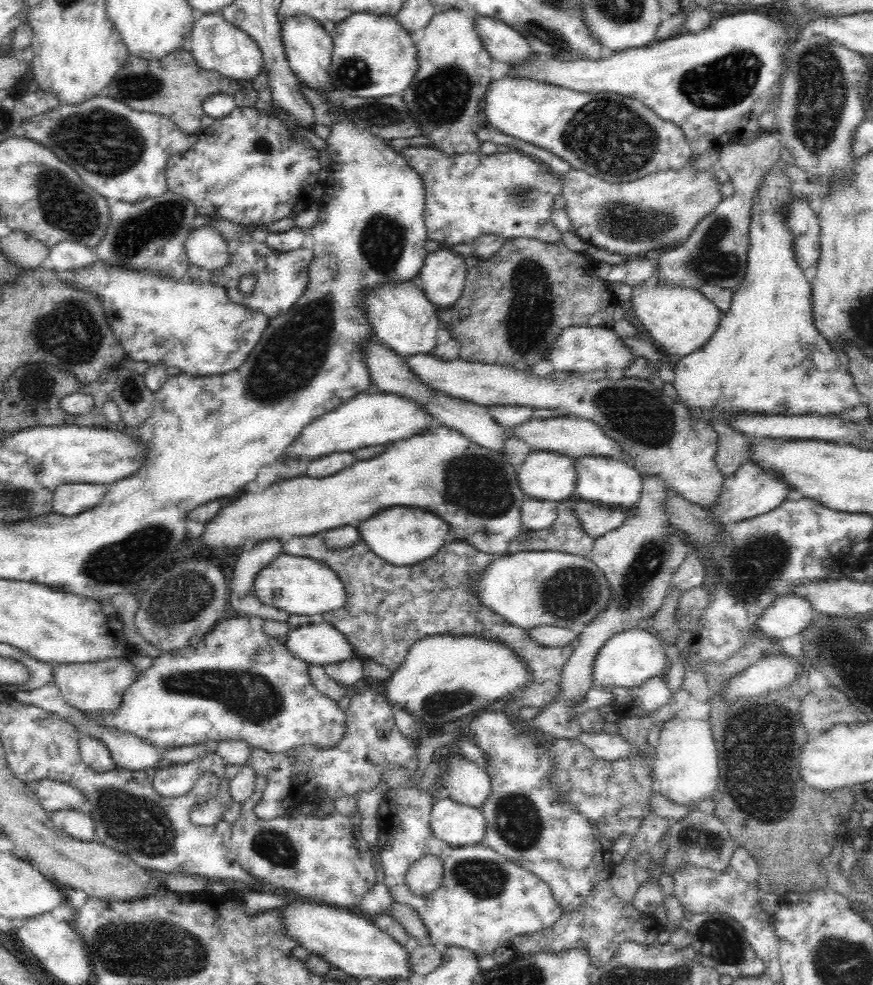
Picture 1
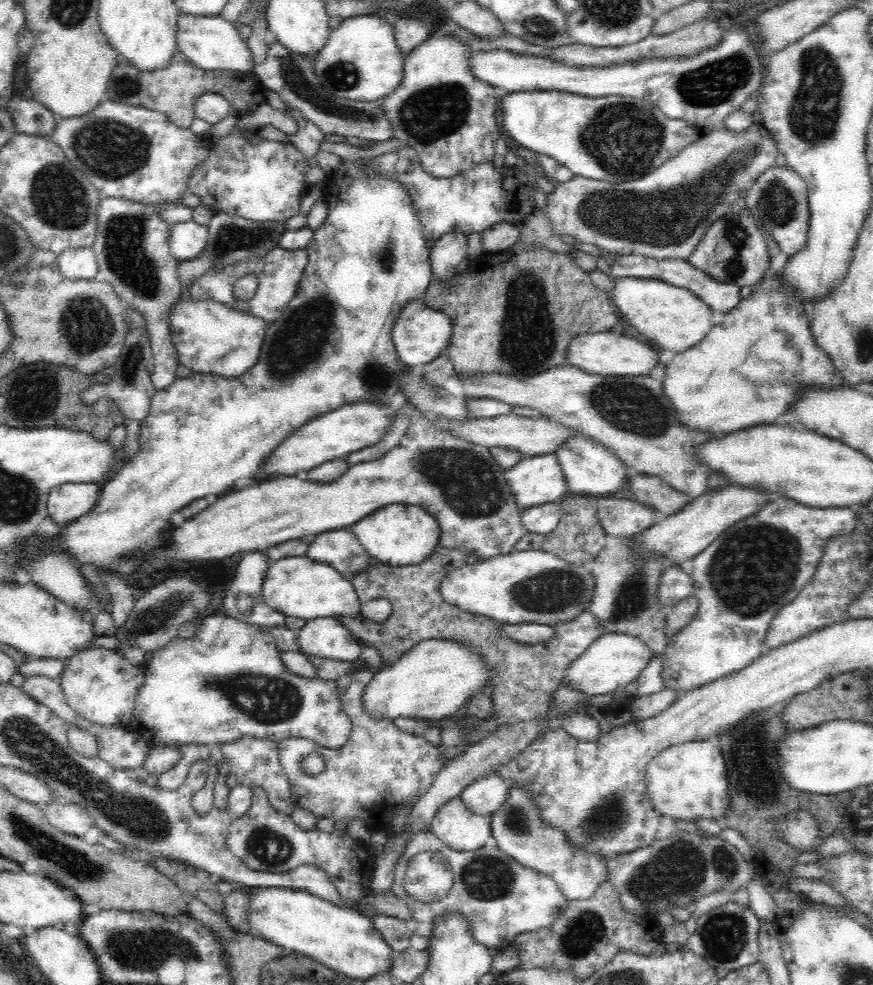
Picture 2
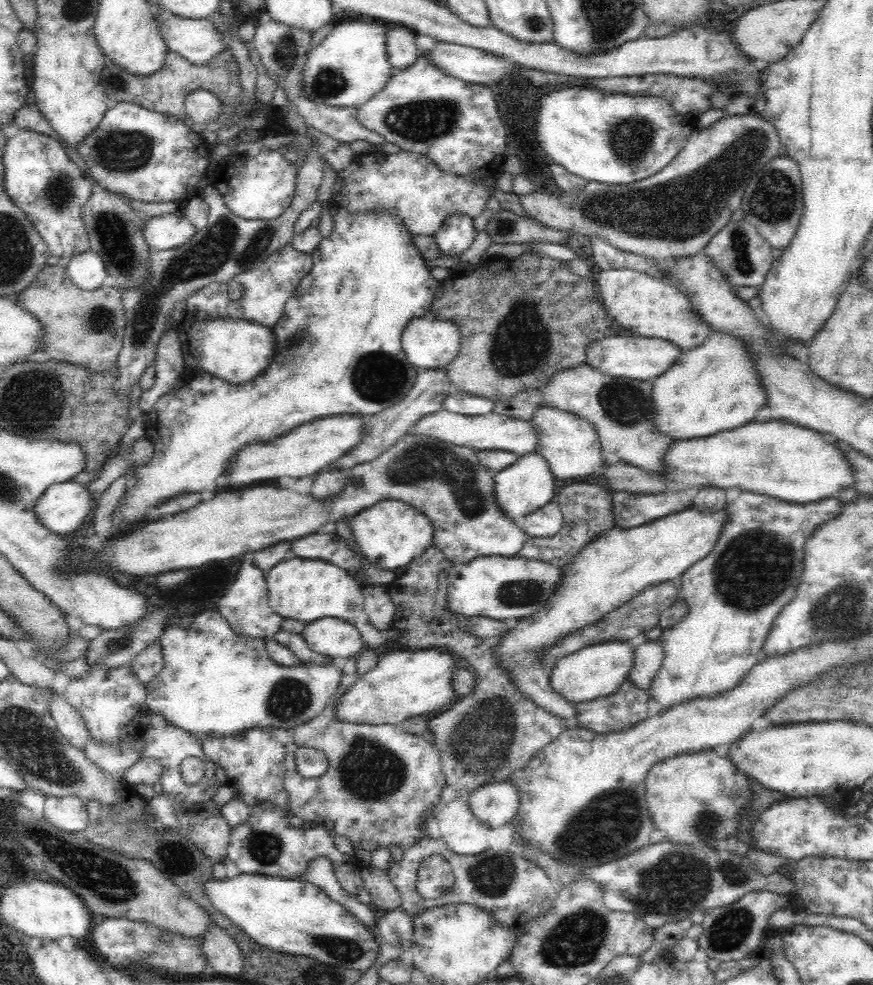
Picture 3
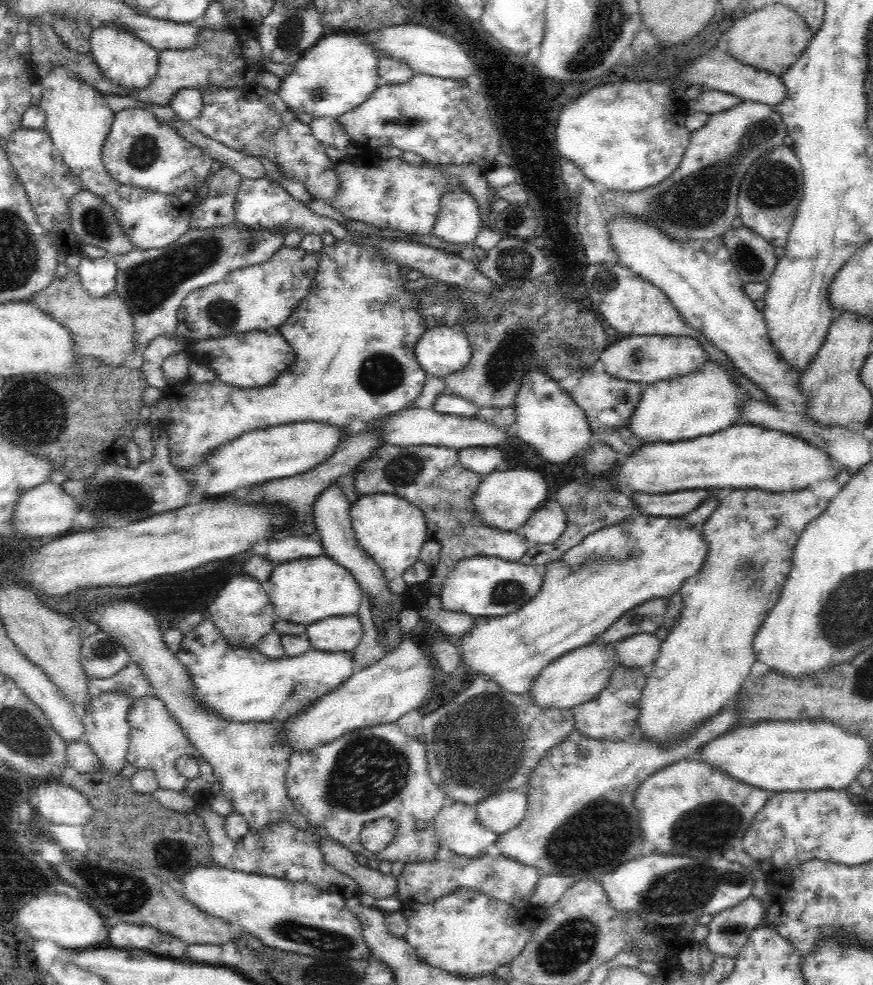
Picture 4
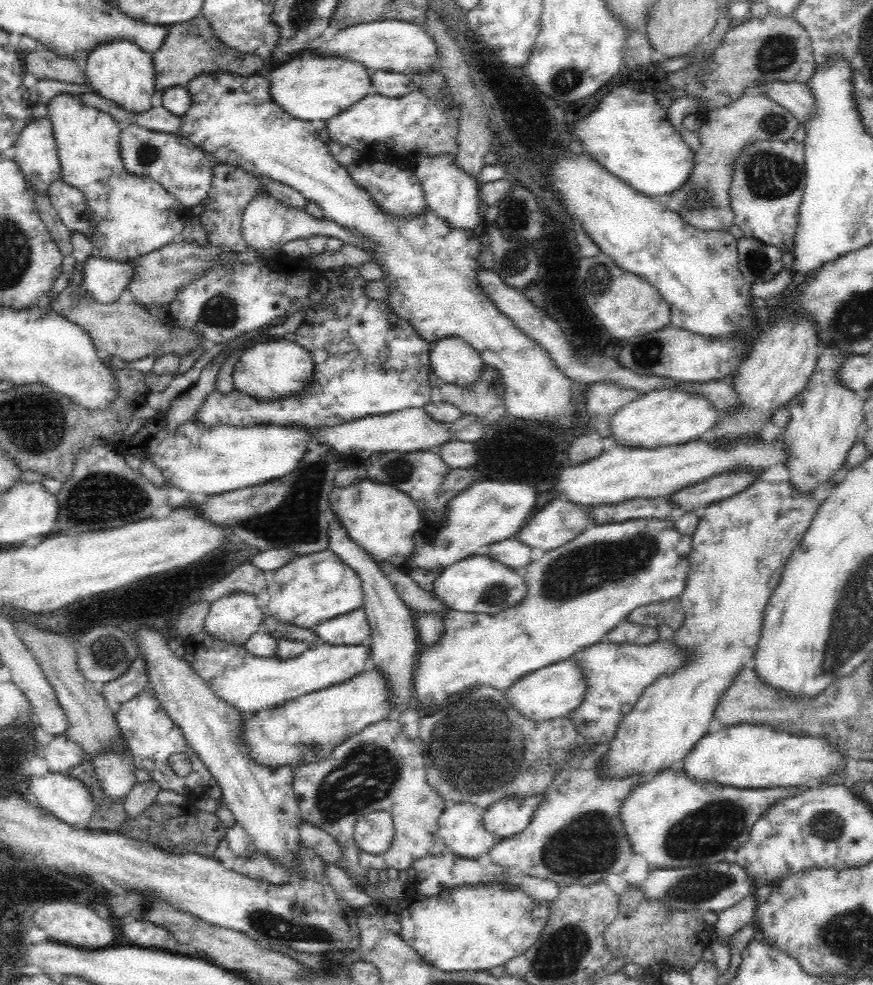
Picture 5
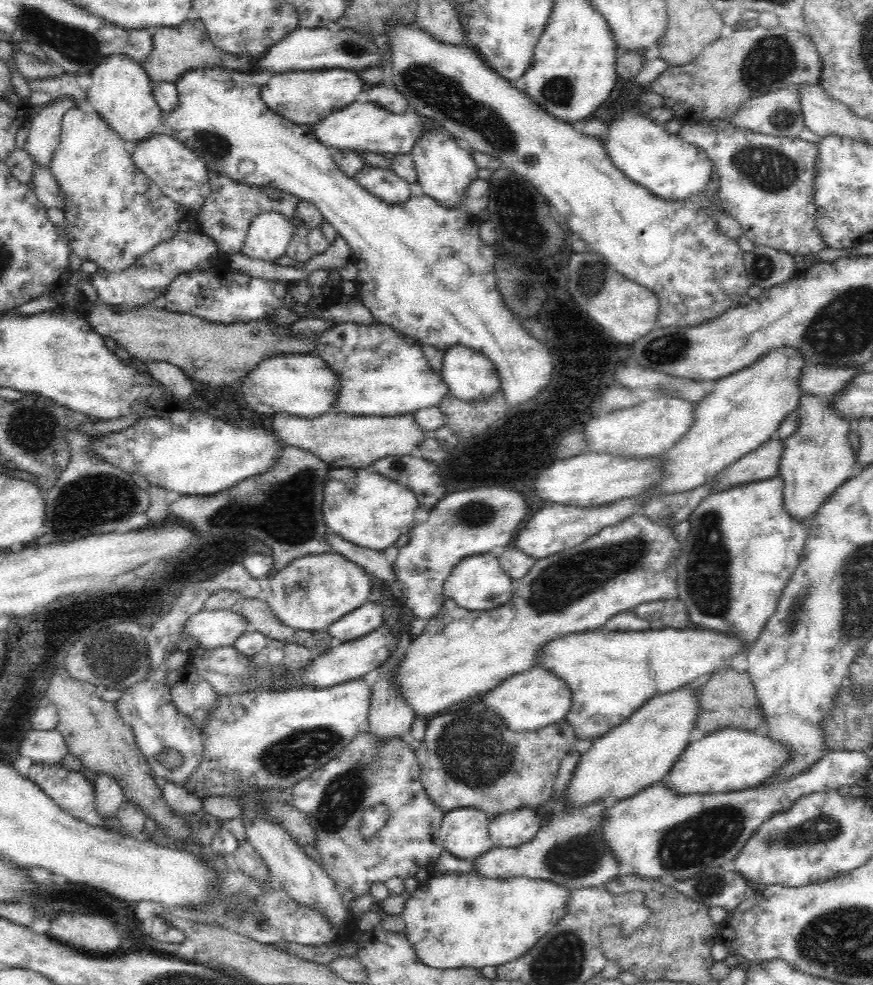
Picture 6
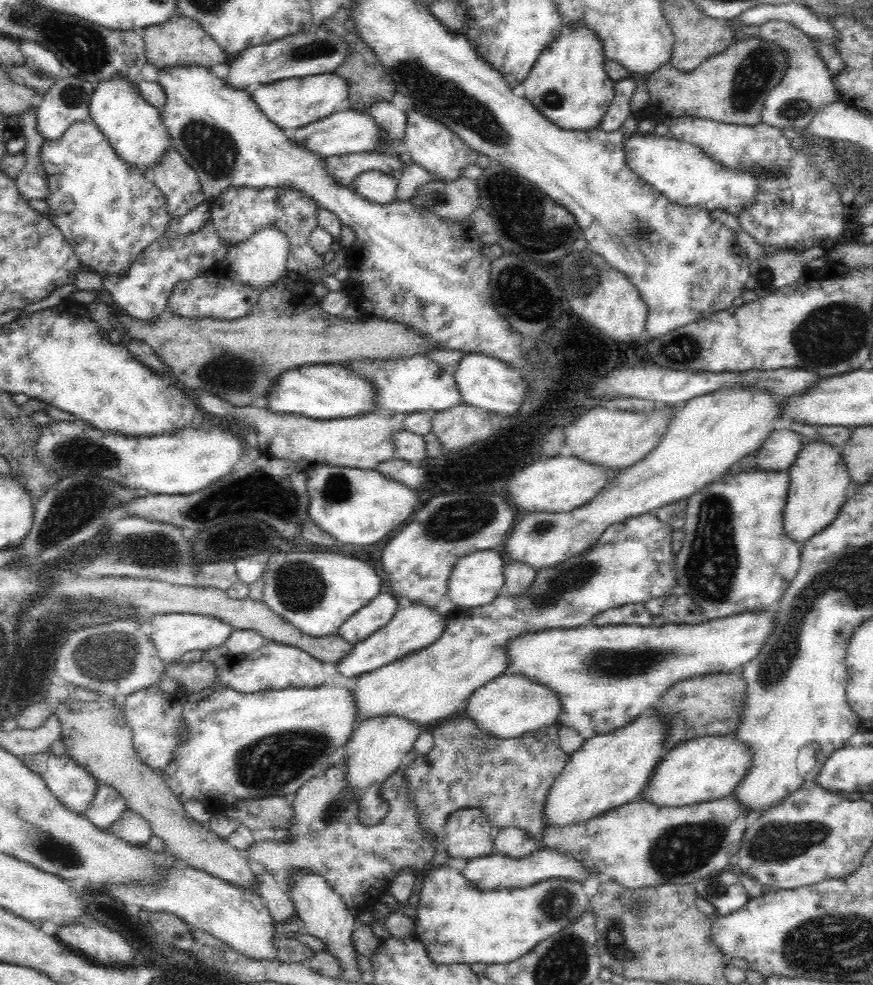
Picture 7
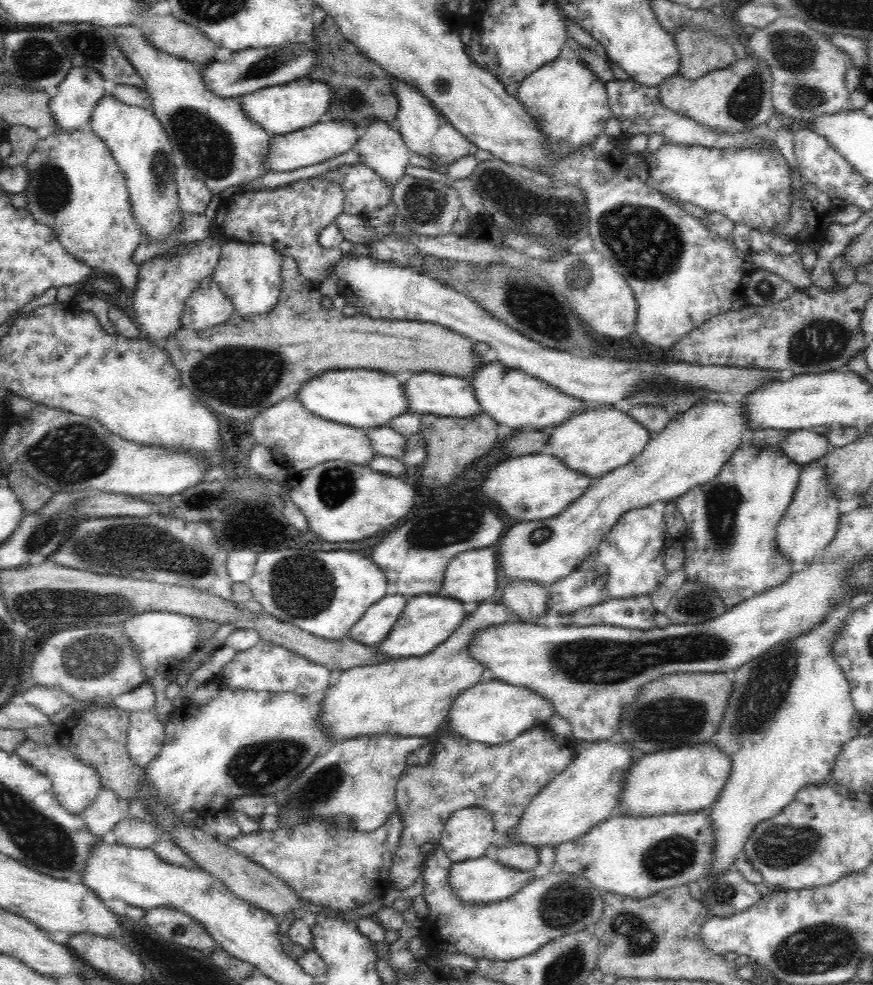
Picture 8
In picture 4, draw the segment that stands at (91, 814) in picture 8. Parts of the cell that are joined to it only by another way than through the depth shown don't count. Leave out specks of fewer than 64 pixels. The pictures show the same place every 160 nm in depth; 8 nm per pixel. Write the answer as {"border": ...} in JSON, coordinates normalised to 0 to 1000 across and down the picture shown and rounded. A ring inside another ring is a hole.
{"border":[[[117,705],[105,708],[105,721],[93,728],[95,741],[101,748],[101,755],[110,771],[115,774],[116,783],[124,789],[140,789],[142,778],[147,776],[147,758],[149,739],[145,724],[153,711],[141,706]]]}

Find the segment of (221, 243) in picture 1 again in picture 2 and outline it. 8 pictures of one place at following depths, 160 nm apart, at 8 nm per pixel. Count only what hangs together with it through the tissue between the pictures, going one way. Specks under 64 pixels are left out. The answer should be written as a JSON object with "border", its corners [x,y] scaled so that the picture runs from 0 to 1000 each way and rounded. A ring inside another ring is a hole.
{"border":[[[220,222],[204,225],[195,231],[194,256],[198,262],[211,265],[229,259],[237,248],[237,231]]]}

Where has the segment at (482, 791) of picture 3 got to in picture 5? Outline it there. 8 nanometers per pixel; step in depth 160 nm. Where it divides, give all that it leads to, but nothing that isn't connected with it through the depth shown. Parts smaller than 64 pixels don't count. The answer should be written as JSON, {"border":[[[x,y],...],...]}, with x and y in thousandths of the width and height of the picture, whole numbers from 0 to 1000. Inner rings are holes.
{"border":[[[624,805],[605,810],[578,810],[567,814],[554,825],[553,836],[560,847],[574,854],[604,843]]]}

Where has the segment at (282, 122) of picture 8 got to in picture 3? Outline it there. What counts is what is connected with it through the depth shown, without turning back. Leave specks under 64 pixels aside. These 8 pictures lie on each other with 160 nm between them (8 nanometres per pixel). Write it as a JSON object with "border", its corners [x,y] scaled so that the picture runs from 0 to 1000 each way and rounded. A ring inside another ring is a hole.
{"border":[[[386,20],[379,32],[354,53],[344,75],[344,92],[355,103],[387,110],[411,109],[440,89],[447,77],[447,64],[442,51],[442,28],[422,24],[417,20]]]}

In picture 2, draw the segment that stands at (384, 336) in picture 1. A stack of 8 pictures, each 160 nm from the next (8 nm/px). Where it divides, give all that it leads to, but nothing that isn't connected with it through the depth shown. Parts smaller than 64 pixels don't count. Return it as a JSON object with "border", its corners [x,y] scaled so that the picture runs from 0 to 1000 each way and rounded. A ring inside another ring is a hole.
{"border":[[[481,304],[463,312],[462,318],[451,330],[449,345],[460,369],[473,374],[502,365],[515,353],[518,340],[519,331],[515,323],[509,318],[490,313]]]}

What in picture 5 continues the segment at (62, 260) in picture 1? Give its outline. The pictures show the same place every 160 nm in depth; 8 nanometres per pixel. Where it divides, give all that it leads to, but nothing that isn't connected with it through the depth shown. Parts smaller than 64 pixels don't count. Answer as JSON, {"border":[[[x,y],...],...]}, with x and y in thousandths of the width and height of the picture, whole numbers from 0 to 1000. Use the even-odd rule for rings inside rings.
{"border":[[[102,262],[97,277],[94,290],[97,297],[113,308],[129,308],[151,288],[155,270],[149,266]]]}

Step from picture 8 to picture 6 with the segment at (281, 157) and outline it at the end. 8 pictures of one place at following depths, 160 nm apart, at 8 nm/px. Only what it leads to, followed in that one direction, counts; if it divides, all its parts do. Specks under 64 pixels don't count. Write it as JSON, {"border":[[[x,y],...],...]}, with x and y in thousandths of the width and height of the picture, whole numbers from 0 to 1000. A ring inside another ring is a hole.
{"border":[[[405,103],[357,127],[360,139],[378,152],[424,153],[447,158],[468,156],[477,140],[486,134],[486,130],[490,131],[488,123],[477,115],[465,114],[463,117],[454,117],[424,103],[418,106]]]}

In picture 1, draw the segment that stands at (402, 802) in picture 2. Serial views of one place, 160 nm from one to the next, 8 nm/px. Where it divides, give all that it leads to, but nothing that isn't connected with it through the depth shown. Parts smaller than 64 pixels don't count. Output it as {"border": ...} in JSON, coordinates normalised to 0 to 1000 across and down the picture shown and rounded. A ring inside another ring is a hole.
{"border":[[[418,696],[403,701],[401,708],[401,717],[395,722],[399,727],[399,745],[392,753],[377,760],[346,756],[334,757],[325,763],[342,792],[341,801],[352,804],[354,810],[362,810],[362,816],[373,810],[383,816],[392,809],[410,812],[416,804],[435,800],[439,787],[444,782],[463,782],[471,788],[483,778],[477,755],[454,740],[451,720],[446,718],[440,707]]]}

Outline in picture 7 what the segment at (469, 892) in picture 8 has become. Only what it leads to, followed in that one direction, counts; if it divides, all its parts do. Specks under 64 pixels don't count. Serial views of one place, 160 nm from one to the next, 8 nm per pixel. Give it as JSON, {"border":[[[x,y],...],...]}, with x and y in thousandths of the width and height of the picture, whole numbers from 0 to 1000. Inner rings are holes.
{"border":[[[628,860],[621,864],[611,865],[606,870],[595,872],[565,865],[558,870],[535,874],[534,879],[529,882],[529,888],[536,894],[536,899],[541,898],[550,905],[562,905],[599,903],[633,890],[655,891],[662,894],[664,891],[669,891],[671,884],[664,875]]]}

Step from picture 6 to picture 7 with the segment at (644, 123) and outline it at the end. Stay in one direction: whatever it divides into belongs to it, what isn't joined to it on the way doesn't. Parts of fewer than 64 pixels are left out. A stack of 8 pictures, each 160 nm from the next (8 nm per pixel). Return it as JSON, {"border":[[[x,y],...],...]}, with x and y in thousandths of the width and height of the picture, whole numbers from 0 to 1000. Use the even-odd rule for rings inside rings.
{"border":[[[726,135],[718,142],[716,141],[716,149],[723,174],[772,207],[802,210],[813,216],[827,213],[829,216],[845,220],[851,213],[859,211],[866,205],[869,182],[860,175],[860,171],[835,173],[824,164],[819,164],[798,148],[767,141],[765,138],[751,139],[747,135],[739,137]]]}

